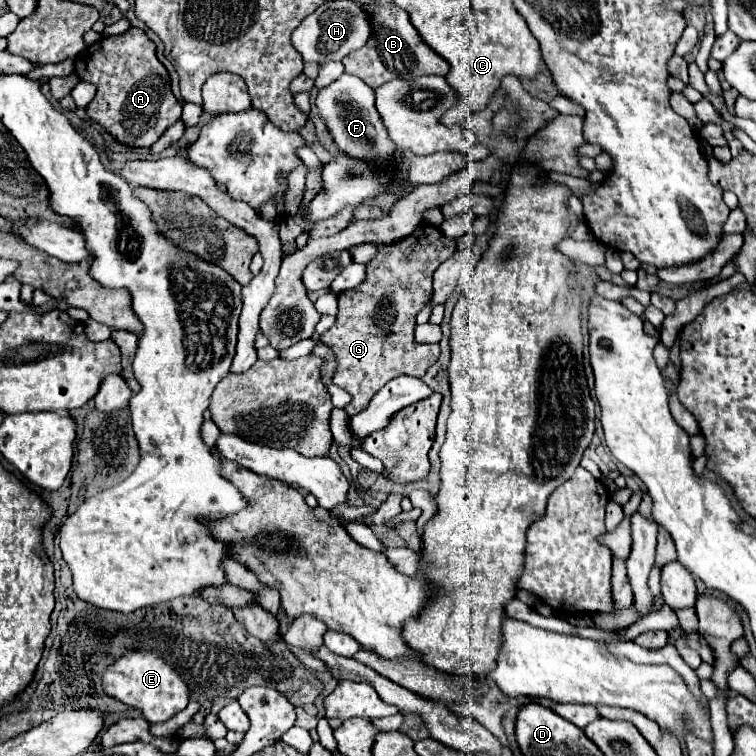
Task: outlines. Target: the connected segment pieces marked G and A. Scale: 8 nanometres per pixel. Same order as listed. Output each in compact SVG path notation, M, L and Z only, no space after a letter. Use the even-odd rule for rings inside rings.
M419 224L419 228L393 244L381 244L379 254L367 264L367 278L353 290L341 292L337 322L321 336L321 342L331 346L337 356L337 372L333 376L333 384L347 390L353 396L353 402L345 408L347 414L359 414L367 408L367 402L383 388L391 378L399 374L411 374L423 378L427 368L439 358L439 344L419 344L415 342L415 316L419 310L431 302L433 288L431 276L435 268L455 254L455 240L441 234L437 228L427 228L429 224Z
M129 28L125 34L105 36L87 46L75 58L75 74L97 86L87 114L127 146L153 146L181 118L181 102L171 92L167 68L159 62L153 40L141 28Z

